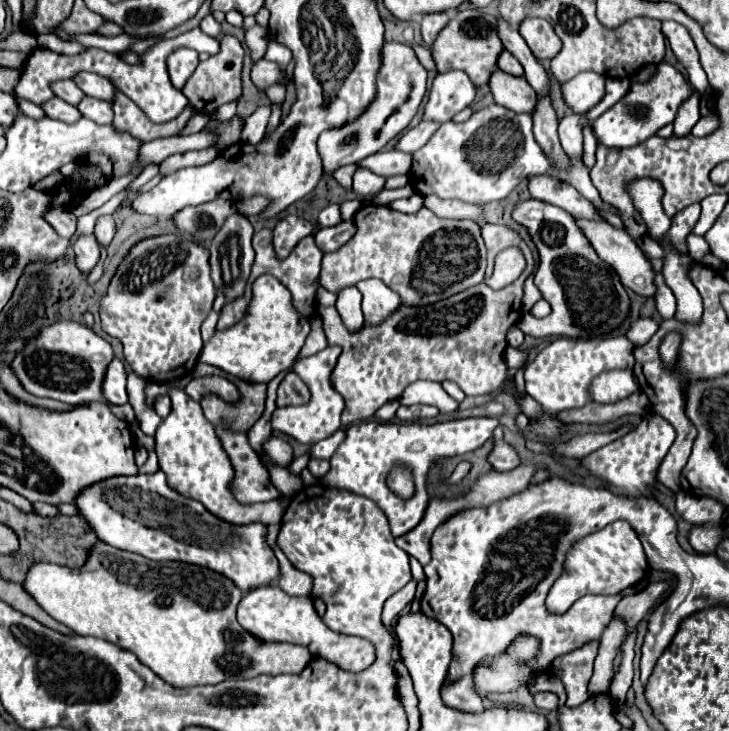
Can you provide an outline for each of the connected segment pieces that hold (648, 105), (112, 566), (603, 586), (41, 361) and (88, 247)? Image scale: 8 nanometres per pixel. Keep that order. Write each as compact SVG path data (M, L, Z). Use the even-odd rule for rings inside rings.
M662 63L656 67L656 73L650 81L644 83L632 83L628 95L620 99L614 107L604 111L594 123L592 129L596 137L606 145L606 147L634 147L648 137L652 137L660 127L672 123L676 119L676 113L680 105L692 95L690 81L672 65Z
M96 543L96 547L90 549L90 559L84 567L80 569L66 569L60 565L52 565L52 563L36 563L26 577L26 591L34 597L34 601L58 623L66 625L68 629L72 629L78 635L92 635L92 637L100 637L106 639L122 649L128 649L132 653L136 653L136 657L150 667L158 677L162 677L166 683L170 683L172 687L196 687L196 685L216 685L222 683L226 679L250 679L250 677L258 677L258 675L272 675L274 669L302 669L304 665L308 665L308 661L312 659L310 651L306 647L300 645L292 645L292 643L266 643L266 641L258 641L254 635L250 635L246 629L240 627L240 623L236 621L236 607L242 599L242 591L224 575L210 571L206 567L198 567L198 565L188 565L188 563L178 563L178 561L150 561L144 559L136 553L130 551L122 551L122 549L114 549L106 543Z
M614 521L606 525L600 531L594 531L578 541L572 543L570 551L566 553L562 575L554 581L548 599L546 609L550 613L566 613L580 597L592 593L592 595L616 595L638 581L644 579L648 573L648 561L642 549L642 543L638 539L638 533L628 525L626 521Z
M60 321L44 327L12 361L22 387L36 397L50 397L70 405L100 401L108 403L102 391L106 369L114 359L108 341L98 337L92 329L76 321Z
M84 235L74 243L76 251L76 265L84 275L88 275L100 261L100 247L94 239L94 235Z

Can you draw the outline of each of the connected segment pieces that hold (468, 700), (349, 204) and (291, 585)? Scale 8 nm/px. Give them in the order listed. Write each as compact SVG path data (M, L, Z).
M466 675L464 679L460 679L452 685L444 685L442 687L444 705L452 707L456 711L464 711L464 713L482 713L484 701L472 691L470 683L472 683L472 679L470 679L470 675Z
M352 199L352 201L344 201L344 203L340 205L340 211L342 211L342 219L344 219L344 221L352 219L352 217L356 215L356 211L360 209L360 205L362 205L362 201L358 201L358 199Z
M274 545L274 555L280 561L280 569L282 569L282 581L278 583L288 595L310 595L312 585L314 585L314 577L296 569L288 557L282 553L282 549L278 545Z

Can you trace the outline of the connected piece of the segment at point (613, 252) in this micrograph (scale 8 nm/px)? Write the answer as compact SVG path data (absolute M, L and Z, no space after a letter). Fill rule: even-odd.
M576 221L576 223L584 231L588 241L592 243L596 253L600 255L600 259L604 259L608 265L612 265L616 269L616 273L620 275L624 287L632 289L634 293L638 293L642 297L654 297L656 295L656 291L658 291L658 287L654 283L656 271L654 271L650 259L640 251L640 247L634 243L634 239L626 231L616 229L610 223L580 223L580 221Z

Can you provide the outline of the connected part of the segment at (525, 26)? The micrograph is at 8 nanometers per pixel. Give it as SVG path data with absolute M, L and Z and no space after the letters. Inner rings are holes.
M524 19L520 23L520 35L534 51L536 59L552 59L562 47L554 27L546 19Z

